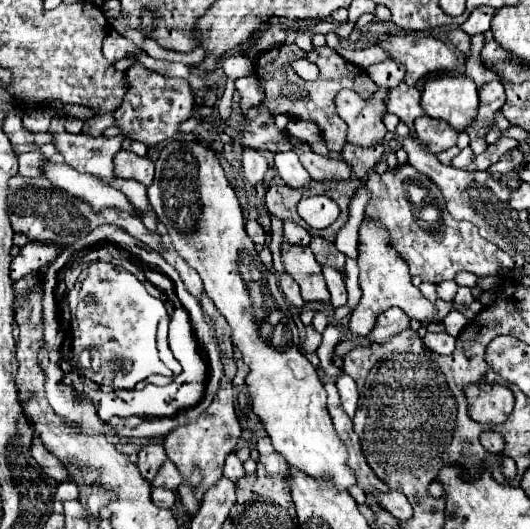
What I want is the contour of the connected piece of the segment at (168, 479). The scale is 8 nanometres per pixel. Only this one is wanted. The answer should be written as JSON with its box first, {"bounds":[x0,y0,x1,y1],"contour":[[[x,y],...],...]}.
{"bounds":[151,460,181,490],"contour":[[[165,460],[165,464],[159,468],[159,472],[157,472],[157,476],[153,478],[151,484],[177,490],[177,486],[181,484],[181,474],[179,474],[179,470],[175,468],[175,464],[171,460]]]}

